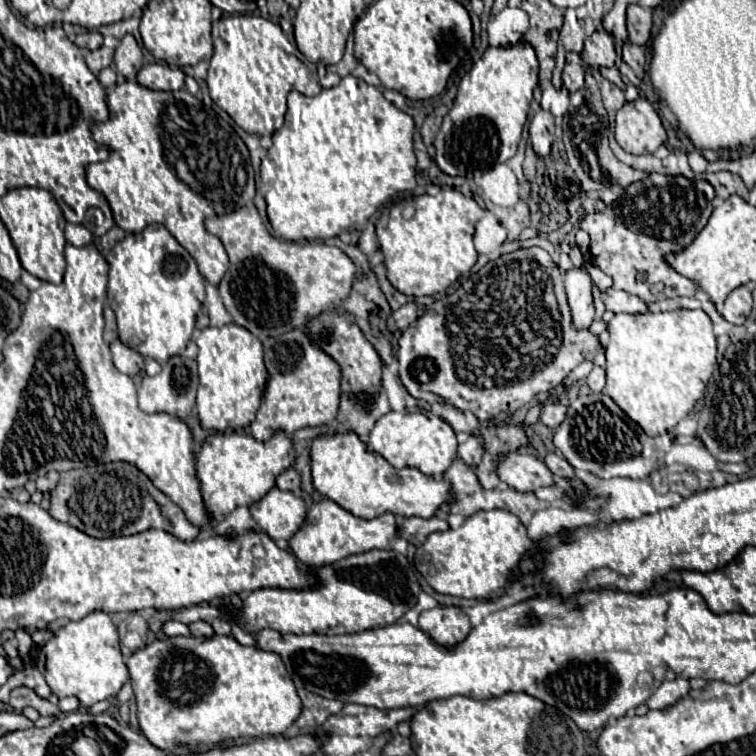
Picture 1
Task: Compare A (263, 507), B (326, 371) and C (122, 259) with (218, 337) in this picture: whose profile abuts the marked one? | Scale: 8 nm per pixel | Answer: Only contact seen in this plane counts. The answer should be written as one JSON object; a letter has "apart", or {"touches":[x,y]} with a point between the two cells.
{"A":"apart","B":{"touches":[265,385]},"C":{"touches":[196,341]}}

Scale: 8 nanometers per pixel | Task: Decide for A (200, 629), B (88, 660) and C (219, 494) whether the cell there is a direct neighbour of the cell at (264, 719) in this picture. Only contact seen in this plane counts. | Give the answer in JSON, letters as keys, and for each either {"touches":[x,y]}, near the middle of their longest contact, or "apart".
{"A":{"touches":[202,636]},"B":{"touches":[127,669]},"C":"apart"}

